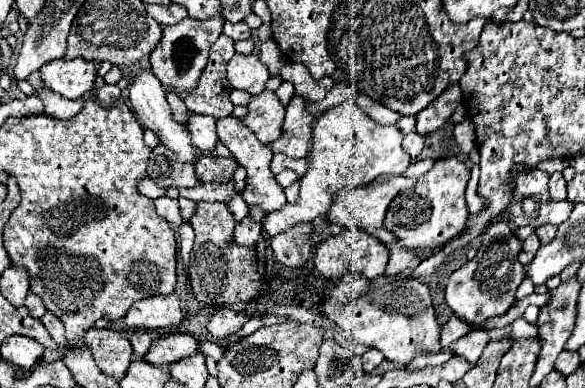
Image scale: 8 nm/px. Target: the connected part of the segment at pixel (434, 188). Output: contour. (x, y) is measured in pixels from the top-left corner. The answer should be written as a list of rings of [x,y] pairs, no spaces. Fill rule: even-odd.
[[[455,157],[437,161],[429,173],[419,177],[415,187],[399,193],[393,199],[385,217],[385,229],[389,229],[407,249],[413,251],[437,249],[439,245],[447,243],[453,235],[461,233],[467,223],[469,209],[465,203],[465,187],[469,177],[469,167]]]

